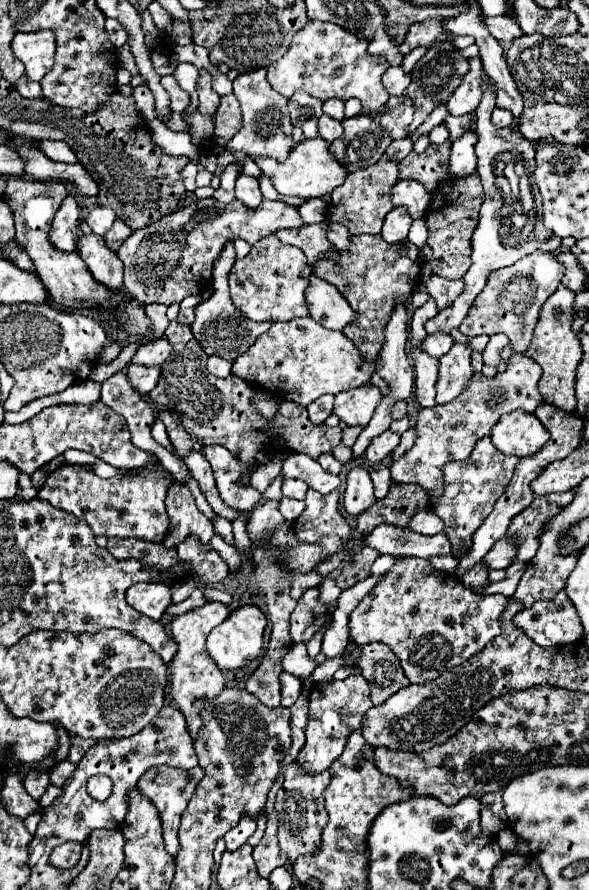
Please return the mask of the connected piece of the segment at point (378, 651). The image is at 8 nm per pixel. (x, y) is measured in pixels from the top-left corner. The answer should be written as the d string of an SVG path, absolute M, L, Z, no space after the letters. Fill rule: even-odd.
M383 643L363 645L359 665L363 669L363 677L371 685L373 705L381 705L393 693L409 685L409 679L405 677L397 655L391 653Z

